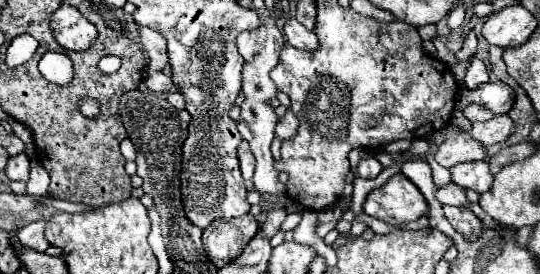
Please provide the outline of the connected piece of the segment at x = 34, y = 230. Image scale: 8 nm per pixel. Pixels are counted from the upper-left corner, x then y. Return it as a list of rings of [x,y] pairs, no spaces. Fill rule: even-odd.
[[[38,220],[38,222],[32,222],[28,226],[24,226],[20,232],[18,232],[18,240],[28,246],[28,248],[34,248],[38,252],[44,252],[50,244],[48,240],[44,238],[44,230],[46,230],[46,222],[44,220]]]

